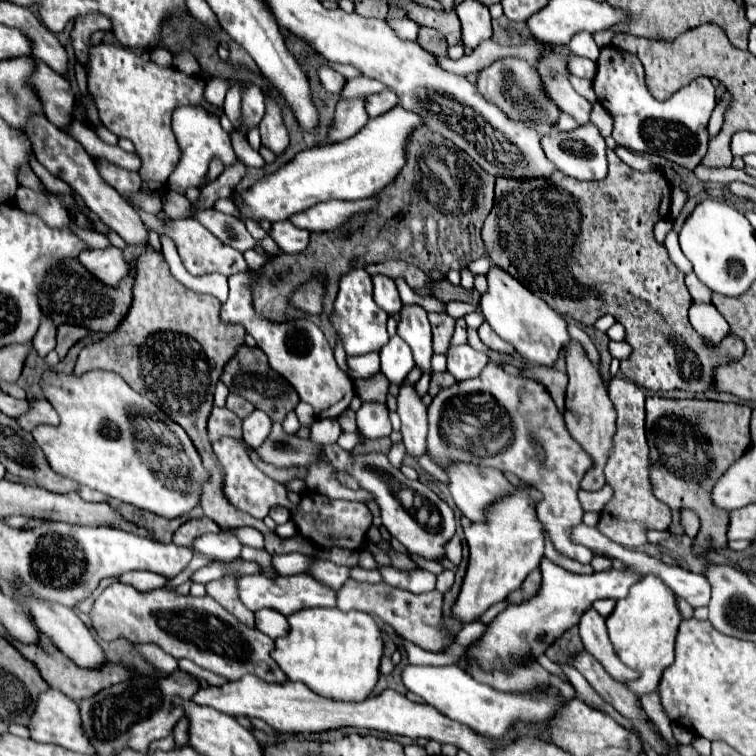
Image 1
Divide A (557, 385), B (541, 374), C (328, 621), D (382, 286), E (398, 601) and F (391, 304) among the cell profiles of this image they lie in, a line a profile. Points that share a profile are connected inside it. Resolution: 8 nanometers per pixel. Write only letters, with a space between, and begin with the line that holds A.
A B
C
D F
E

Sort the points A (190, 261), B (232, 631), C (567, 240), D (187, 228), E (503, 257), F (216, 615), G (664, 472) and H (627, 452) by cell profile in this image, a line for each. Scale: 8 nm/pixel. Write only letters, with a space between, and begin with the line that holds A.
A D
B F
C E
G
H

